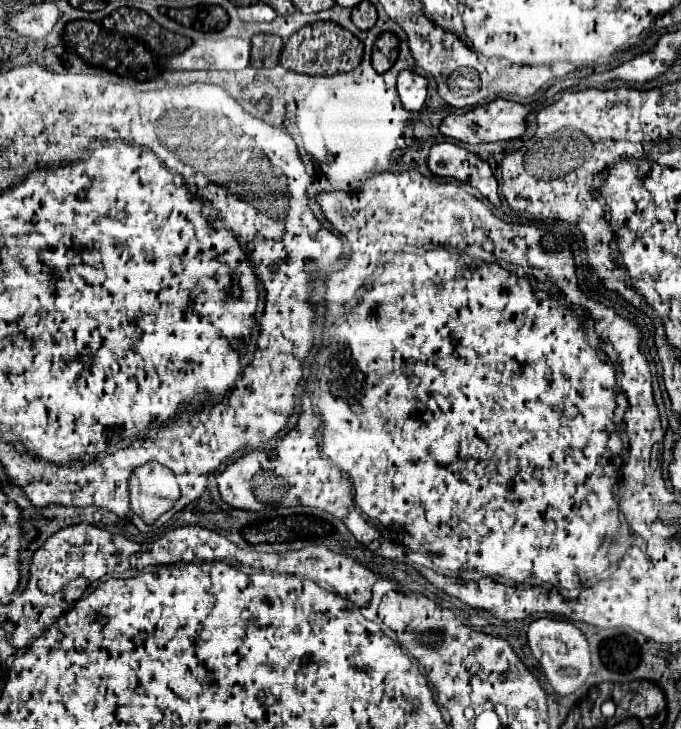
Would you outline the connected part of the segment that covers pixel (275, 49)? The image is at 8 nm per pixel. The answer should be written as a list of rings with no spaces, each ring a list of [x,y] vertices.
[[[255,34],[251,38],[251,64],[257,68],[273,68],[279,64],[283,40],[275,34]]]

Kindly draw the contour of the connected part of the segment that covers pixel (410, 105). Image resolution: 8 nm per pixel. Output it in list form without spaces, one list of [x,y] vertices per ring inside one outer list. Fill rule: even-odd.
[[[403,70],[397,76],[397,92],[405,110],[417,112],[425,104],[427,96],[427,78],[413,74],[411,70]]]

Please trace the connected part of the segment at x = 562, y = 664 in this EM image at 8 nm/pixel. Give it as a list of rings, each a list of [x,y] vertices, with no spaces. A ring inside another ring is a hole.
[[[539,618],[533,620],[529,626],[529,648],[531,654],[541,664],[549,684],[559,696],[573,694],[589,676],[591,670],[591,656],[589,656],[589,644],[583,632],[565,620],[551,620],[551,618]]]

